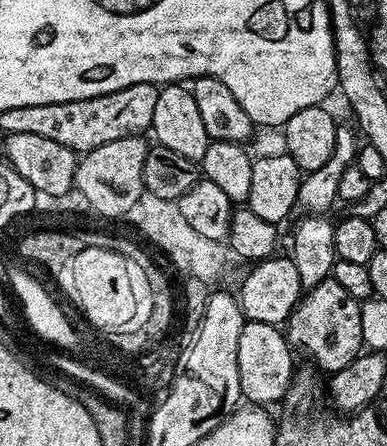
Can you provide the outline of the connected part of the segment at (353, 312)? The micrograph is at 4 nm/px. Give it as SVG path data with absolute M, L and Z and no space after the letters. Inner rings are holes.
M323 279L314 289L310 289L296 304L288 316L286 338L293 348L308 351L308 355L325 373L341 371L361 354L364 347L362 337L361 300L350 297L338 281Z

